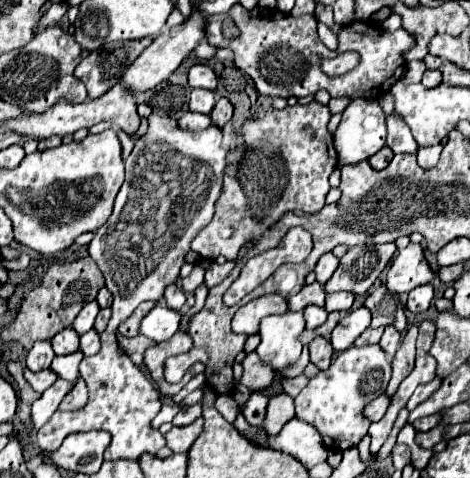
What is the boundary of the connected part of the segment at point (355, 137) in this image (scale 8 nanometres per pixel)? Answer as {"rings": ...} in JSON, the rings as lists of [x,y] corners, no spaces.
{"rings":[[[353,99],[343,111],[343,119],[337,131],[333,133],[333,145],[339,155],[341,165],[351,165],[351,163],[357,163],[357,161],[363,161],[375,155],[385,145],[385,135],[387,135],[385,113],[379,107],[379,103],[371,99]]]}

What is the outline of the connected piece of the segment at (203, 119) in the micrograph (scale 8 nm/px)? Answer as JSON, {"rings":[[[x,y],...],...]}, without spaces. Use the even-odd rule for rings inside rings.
{"rings":[[[187,111],[181,119],[179,119],[179,127],[181,129],[189,129],[189,131],[199,131],[199,129],[207,129],[211,125],[211,117],[209,115],[199,115],[193,111]]]}

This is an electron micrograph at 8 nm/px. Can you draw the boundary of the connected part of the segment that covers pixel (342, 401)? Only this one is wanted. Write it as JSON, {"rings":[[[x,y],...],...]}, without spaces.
{"rings":[[[379,345],[349,347],[337,353],[337,359],[333,359],[331,367],[319,371],[319,375],[313,377],[309,385],[297,395],[295,415],[317,427],[327,449],[345,451],[355,447],[367,435],[371,423],[361,411],[367,403],[385,393],[391,373],[392,367],[385,363],[385,351]]]}

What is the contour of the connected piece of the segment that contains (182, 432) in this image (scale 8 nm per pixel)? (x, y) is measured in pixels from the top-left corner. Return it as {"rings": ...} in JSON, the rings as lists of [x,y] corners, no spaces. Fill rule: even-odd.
{"rings":[[[199,417],[187,427],[173,427],[165,435],[167,447],[171,447],[173,453],[187,453],[191,449],[191,443],[195,443],[195,439],[201,435],[201,431],[203,431],[203,417]]]}

